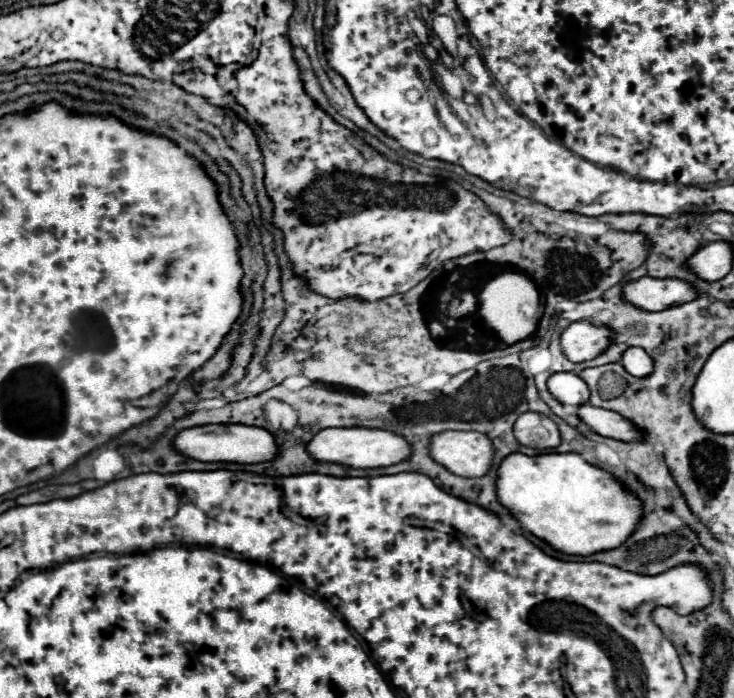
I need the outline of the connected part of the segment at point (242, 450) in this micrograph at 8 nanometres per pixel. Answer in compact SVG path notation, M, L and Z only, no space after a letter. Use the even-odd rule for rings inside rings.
M208 424L208 426L198 426L198 428L190 428L180 432L174 438L174 448L190 458L196 458L200 462L236 462L236 464L258 464L258 462L272 462L278 456L278 444L274 440L274 436L264 430L264 428L248 428L244 424Z

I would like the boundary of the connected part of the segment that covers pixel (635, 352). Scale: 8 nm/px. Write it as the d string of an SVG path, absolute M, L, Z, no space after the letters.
M628 348L622 356L622 366L636 378L644 378L654 372L652 356L648 356L648 352L642 348Z

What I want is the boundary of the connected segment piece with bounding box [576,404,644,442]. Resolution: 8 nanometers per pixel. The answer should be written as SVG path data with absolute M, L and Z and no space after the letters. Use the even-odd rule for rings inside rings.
M584 404L576 410L576 414L600 436L608 436L622 442L634 442L644 438L644 432L640 432L640 428L636 428L634 424L628 424L628 420L624 420L624 416L620 416L618 412Z

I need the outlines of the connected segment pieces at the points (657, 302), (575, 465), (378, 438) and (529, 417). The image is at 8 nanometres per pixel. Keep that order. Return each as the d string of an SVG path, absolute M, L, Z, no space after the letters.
M644 276L632 284L626 284L622 292L630 304L650 312L680 306L696 298L696 288L692 288L692 284L680 278L658 280Z
M576 452L538 456L510 454L498 468L496 490L498 500L534 536L574 556L592 556L596 552L620 548L620 544L632 536L636 520L644 516L642 500L632 490Z
M326 428L320 430L308 444L308 452L322 462L336 462L352 468L380 468L392 466L408 460L412 456L412 448L408 448L408 440L404 436L396 436L396 432L388 432L384 428Z
M538 412L522 414L514 424L514 436L520 444L536 450L556 448L560 444L560 430L554 420Z

